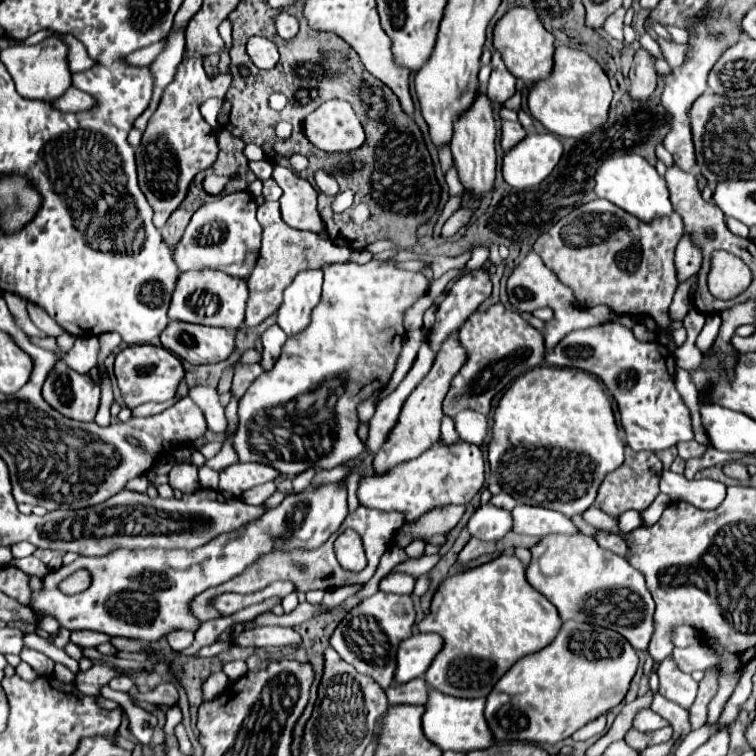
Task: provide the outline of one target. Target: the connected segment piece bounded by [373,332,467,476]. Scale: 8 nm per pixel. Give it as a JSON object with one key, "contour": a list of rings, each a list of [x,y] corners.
{"contour":[[[455,332],[443,344],[441,352],[437,354],[433,366],[429,370],[429,374],[421,380],[421,384],[405,400],[395,428],[391,430],[391,434],[389,434],[385,446],[381,448],[381,452],[373,458],[373,470],[375,470],[377,476],[389,472],[391,468],[395,468],[399,464],[405,464],[405,462],[417,458],[421,452],[431,448],[431,444],[435,444],[435,440],[441,440],[441,430],[439,430],[441,418],[443,418],[441,402],[443,402],[443,398],[447,394],[447,388],[449,388],[453,376],[459,372],[459,368],[463,366],[465,360],[467,360],[467,354],[461,348],[461,344],[457,340],[457,332]]]}

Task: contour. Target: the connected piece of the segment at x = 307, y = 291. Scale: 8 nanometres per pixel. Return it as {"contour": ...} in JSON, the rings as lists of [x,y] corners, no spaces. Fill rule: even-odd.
{"contour":[[[305,270],[299,272],[293,284],[285,290],[285,300],[277,312],[277,324],[287,336],[297,336],[311,324],[311,312],[321,298],[321,284],[321,270]]]}

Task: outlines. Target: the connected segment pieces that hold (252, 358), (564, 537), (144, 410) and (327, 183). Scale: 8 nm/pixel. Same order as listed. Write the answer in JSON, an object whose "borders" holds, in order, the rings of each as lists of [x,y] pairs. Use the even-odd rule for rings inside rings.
{"borders":[[[[247,350],[237,362],[229,364],[229,368],[235,368],[235,366],[239,366],[239,364],[259,364],[259,362],[261,362],[261,354],[259,354],[257,350]]],[[[551,534],[543,536],[539,544],[531,548],[531,564],[527,566],[527,580],[529,584],[541,592],[557,610],[563,620],[577,620],[577,622],[591,622],[603,628],[611,628],[625,636],[637,650],[647,650],[647,644],[653,634],[653,612],[655,602],[651,592],[645,584],[645,576],[635,570],[625,558],[603,550],[591,536],[585,534]]],[[[175,396],[169,402],[161,402],[161,404],[153,404],[153,402],[149,402],[149,404],[143,404],[143,406],[137,406],[137,408],[133,408],[131,412],[133,412],[133,416],[151,416],[151,414],[159,414],[159,412],[163,412],[165,408],[169,408],[178,402],[181,399],[179,396]]],[[[325,170],[317,172],[317,180],[319,180],[319,190],[321,192],[325,192],[325,194],[337,194],[339,192],[339,186],[335,184],[333,176],[329,176]]]]}

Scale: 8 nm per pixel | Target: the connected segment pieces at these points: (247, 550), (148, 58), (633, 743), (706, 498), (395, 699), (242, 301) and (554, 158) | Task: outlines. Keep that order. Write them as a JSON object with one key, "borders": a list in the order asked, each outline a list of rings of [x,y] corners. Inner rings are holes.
{"borders":[[[[333,482],[333,484],[323,486],[323,488],[307,488],[301,494],[287,496],[277,508],[267,510],[259,520],[251,520],[251,524],[245,524],[238,531],[217,536],[215,538],[217,544],[209,552],[199,552],[199,548],[197,550],[145,548],[145,550],[129,550],[129,554],[107,554],[107,556],[99,556],[99,558],[79,556],[73,564],[61,566],[59,570],[51,570],[43,578],[43,588],[39,592],[33,592],[29,606],[51,614],[67,630],[95,630],[95,632],[103,632],[107,636],[139,638],[143,642],[157,642],[159,638],[167,638],[175,630],[197,632],[201,622],[191,612],[191,600],[197,594],[235,578],[235,574],[245,572],[261,556],[271,554],[275,550],[291,552],[291,550],[299,550],[299,548],[301,550],[315,550],[315,548],[323,546],[327,542],[327,538],[341,526],[345,516],[347,516],[347,490],[341,482]],[[79,568],[85,568],[91,574],[91,586],[87,590],[75,594],[75,596],[63,594],[57,588],[59,582],[65,580],[69,574],[73,574]]],[[[165,36],[165,38],[159,40],[157,44],[151,44],[151,46],[143,48],[143,50],[133,52],[133,54],[127,58],[127,62],[133,64],[133,66],[149,66],[149,64],[159,56],[159,52],[163,52],[163,48],[165,48],[165,44],[167,44],[167,38],[169,38],[169,36]]],[[[629,730],[627,732],[627,744],[637,750],[637,752],[643,752],[645,748],[649,746],[655,746],[655,744],[661,744],[661,742],[667,742],[671,738],[671,730],[655,730],[655,732],[639,732],[639,730]]],[[[675,458],[671,470],[663,470],[661,474],[661,492],[671,500],[685,500],[701,510],[713,510],[725,498],[725,484],[709,478],[687,480],[681,476],[685,470],[685,460]]],[[[415,678],[407,684],[393,684],[385,690],[389,704],[425,704],[427,702],[427,692],[431,686],[423,678]]],[[[195,270],[183,272],[177,280],[177,288],[173,292],[169,320],[183,320],[205,326],[223,326],[237,330],[245,318],[247,304],[247,282],[243,278],[229,276],[219,270]]],[[[529,134],[503,158],[505,182],[515,188],[541,184],[563,154],[563,144],[553,134]]]]}

